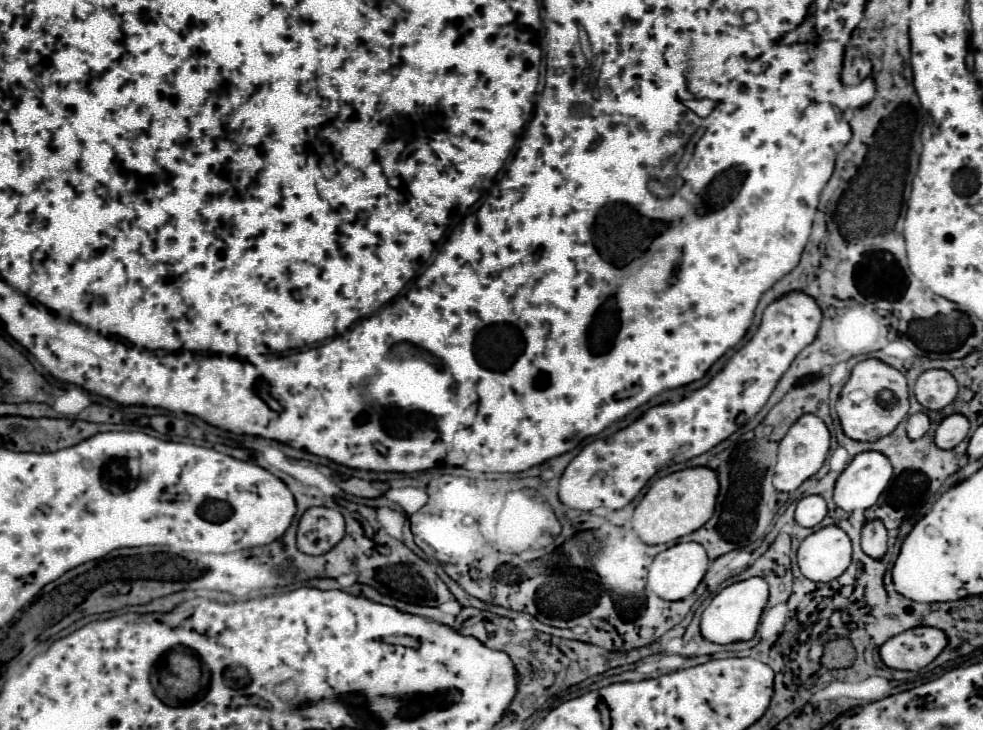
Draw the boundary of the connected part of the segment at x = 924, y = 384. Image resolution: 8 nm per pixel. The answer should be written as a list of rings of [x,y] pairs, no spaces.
[[[944,369],[924,371],[914,385],[914,395],[918,403],[922,403],[924,409],[932,409],[932,411],[952,403],[956,393],[958,393],[958,383]]]

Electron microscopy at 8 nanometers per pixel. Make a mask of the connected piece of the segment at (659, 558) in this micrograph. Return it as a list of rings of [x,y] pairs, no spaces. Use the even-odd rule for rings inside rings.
[[[676,543],[654,557],[648,571],[648,585],[660,599],[680,601],[698,587],[708,565],[710,565],[710,559],[706,557],[706,551],[700,543]]]

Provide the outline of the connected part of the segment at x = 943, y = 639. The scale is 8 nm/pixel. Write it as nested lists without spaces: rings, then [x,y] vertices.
[[[914,627],[880,647],[882,661],[892,669],[918,671],[932,663],[948,645],[948,637],[936,627]]]

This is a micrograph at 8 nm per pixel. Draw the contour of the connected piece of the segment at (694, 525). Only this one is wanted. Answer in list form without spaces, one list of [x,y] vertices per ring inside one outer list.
[[[690,467],[670,473],[658,479],[642,497],[642,501],[636,505],[632,527],[636,535],[648,545],[670,543],[678,537],[696,531],[712,517],[716,507],[716,495],[718,495],[718,475],[708,467]]]

